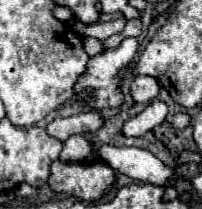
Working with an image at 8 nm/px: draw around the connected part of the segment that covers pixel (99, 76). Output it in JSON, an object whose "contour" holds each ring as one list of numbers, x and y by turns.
{"contour":[[125,39,117,49,103,51,101,55,89,59,87,73,75,83,75,93,81,93,85,87,93,87,89,95,89,99,93,99,93,107,119,107,123,103,123,95,119,91,119,73,133,61,135,53,137,39]]}

